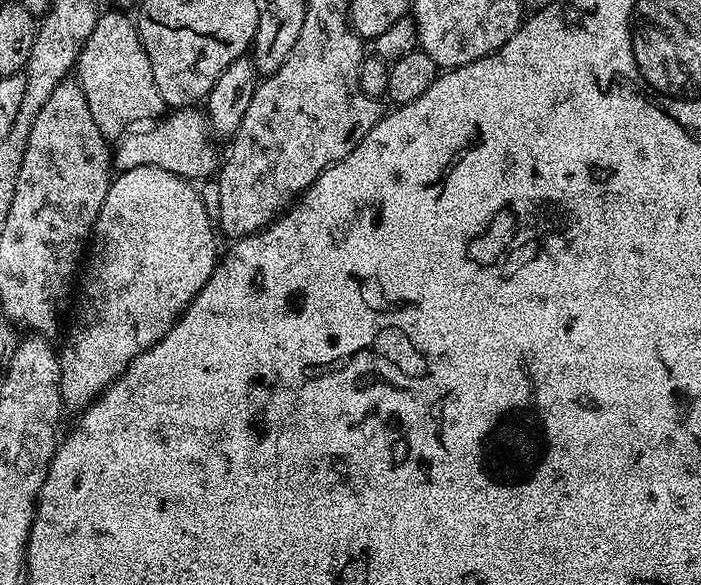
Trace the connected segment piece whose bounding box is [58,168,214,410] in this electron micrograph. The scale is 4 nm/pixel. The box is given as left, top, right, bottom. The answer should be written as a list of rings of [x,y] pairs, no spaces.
[[[135,168],[113,179],[106,202],[102,202],[100,216],[96,219],[90,255],[82,268],[84,289],[76,304],[73,328],[64,340],[64,349],[61,347],[58,352],[60,397],[64,400],[65,409],[87,408],[123,374],[140,352],[158,343],[165,331],[179,320],[180,313],[188,309],[188,303],[210,278],[214,267],[212,228],[214,232],[214,221],[204,214],[199,191],[181,176],[173,176],[161,168]]]

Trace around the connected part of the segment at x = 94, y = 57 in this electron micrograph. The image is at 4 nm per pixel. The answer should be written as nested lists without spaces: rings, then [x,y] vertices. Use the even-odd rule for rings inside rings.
[[[101,11],[94,34],[90,34],[84,43],[74,69],[74,79],[86,94],[90,114],[105,138],[119,138],[135,125],[132,124],[135,120],[152,122],[166,112],[164,99],[154,82],[154,70],[150,70],[150,58],[136,33],[133,17],[115,11]]]

